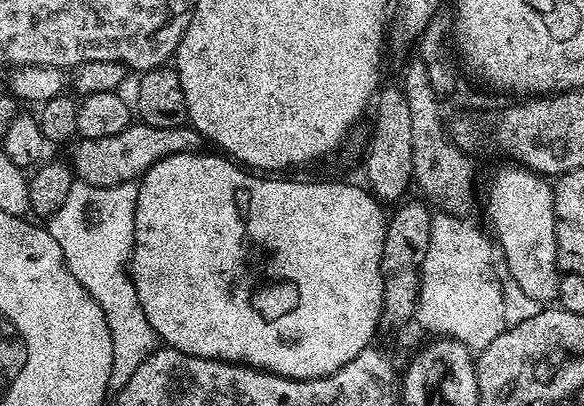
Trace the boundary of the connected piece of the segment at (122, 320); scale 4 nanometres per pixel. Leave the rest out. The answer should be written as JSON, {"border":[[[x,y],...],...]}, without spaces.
{"border":[[[75,182],[71,186],[71,194],[67,194],[67,202],[59,206],[55,215],[48,217],[47,227],[51,238],[59,242],[59,250],[63,250],[63,258],[71,274],[99,302],[103,314],[107,318],[107,326],[111,330],[113,343],[113,373],[109,379],[114,389],[122,388],[135,374],[135,370],[154,351],[159,337],[147,322],[147,314],[143,314],[137,291],[131,275],[131,257],[133,255],[133,235],[135,234],[135,206],[137,205],[137,184],[116,184],[115,186],[91,186]]]}

